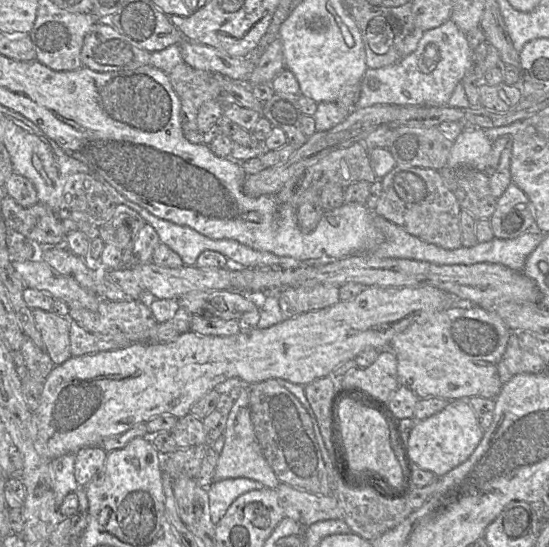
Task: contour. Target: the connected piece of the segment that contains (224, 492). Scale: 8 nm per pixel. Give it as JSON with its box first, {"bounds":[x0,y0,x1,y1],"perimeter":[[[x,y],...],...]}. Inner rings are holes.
{"bounds":[207,478,265,525],"perimeter":[[[231,478],[212,482],[207,489],[212,522],[216,525],[230,505],[241,495],[265,488],[260,482],[248,478]]]}

